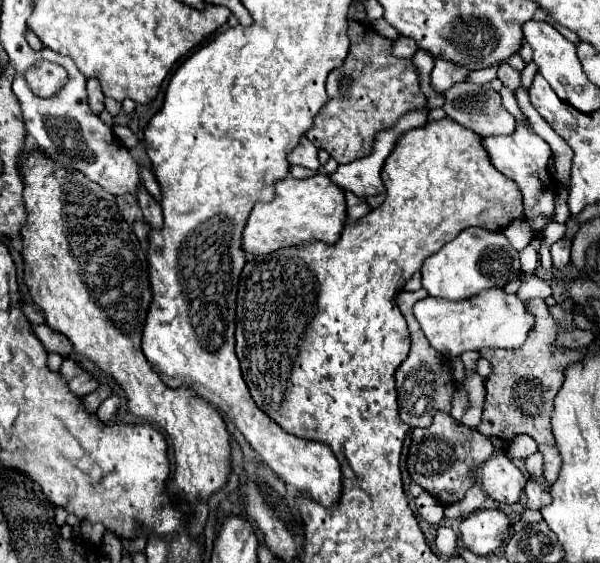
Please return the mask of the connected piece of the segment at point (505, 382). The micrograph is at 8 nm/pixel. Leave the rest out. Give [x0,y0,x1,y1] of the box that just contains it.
[476,299,582,483]

